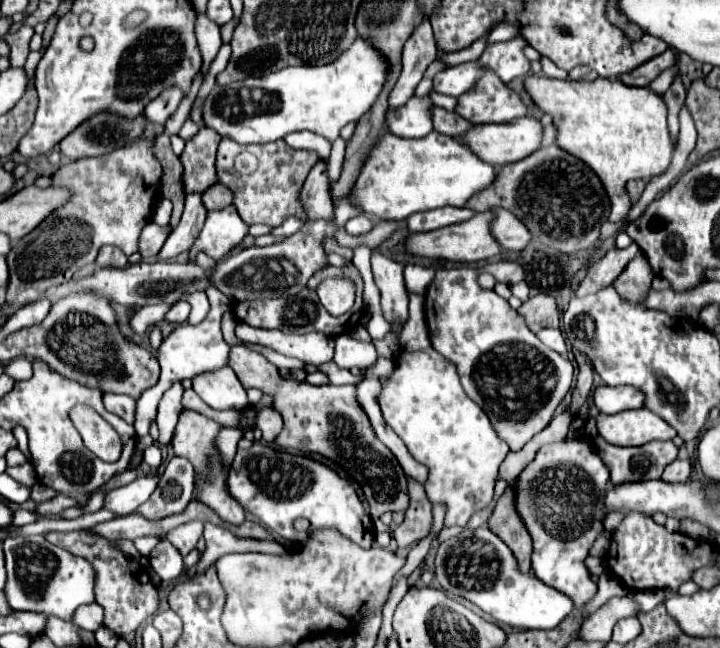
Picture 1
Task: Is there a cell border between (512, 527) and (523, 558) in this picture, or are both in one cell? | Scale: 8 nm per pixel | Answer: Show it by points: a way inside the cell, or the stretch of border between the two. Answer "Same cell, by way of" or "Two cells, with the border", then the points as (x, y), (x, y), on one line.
Same cell, by way of (521, 541)

